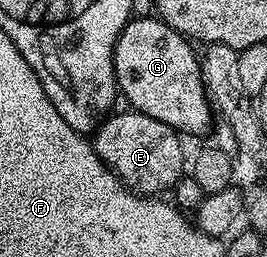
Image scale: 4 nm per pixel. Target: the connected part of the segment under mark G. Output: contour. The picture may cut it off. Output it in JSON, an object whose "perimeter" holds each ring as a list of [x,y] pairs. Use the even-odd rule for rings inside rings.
{"perimeter":[[[159,17],[137,18],[130,18],[113,50],[118,92],[132,110],[163,121],[182,136],[203,134],[212,125],[215,111],[205,91],[201,60],[198,52],[193,52],[194,44]]]}

